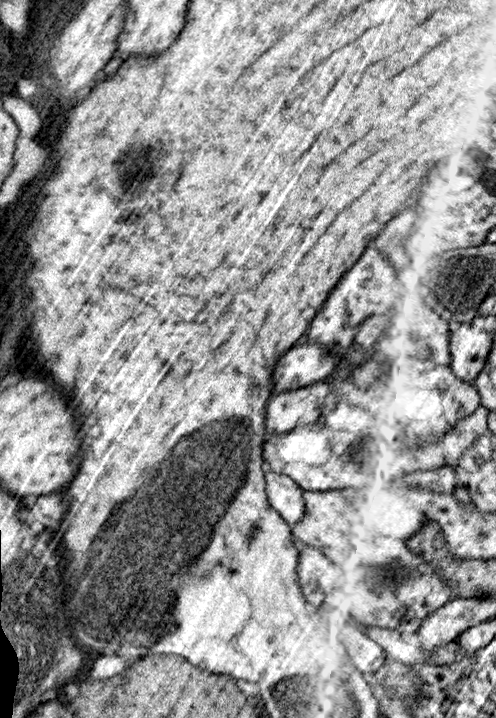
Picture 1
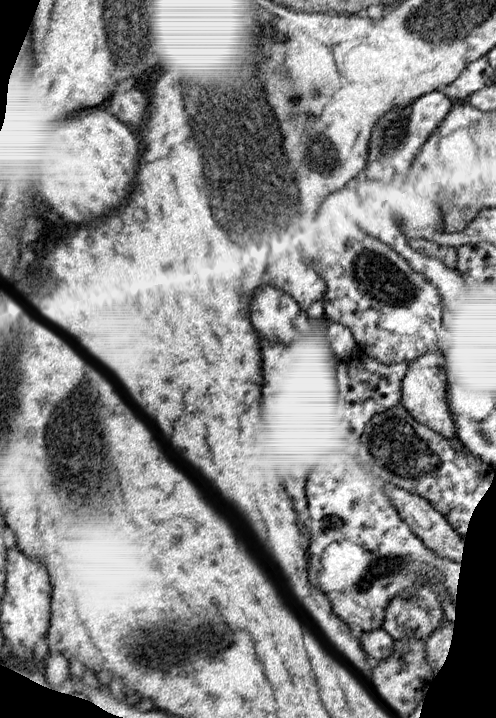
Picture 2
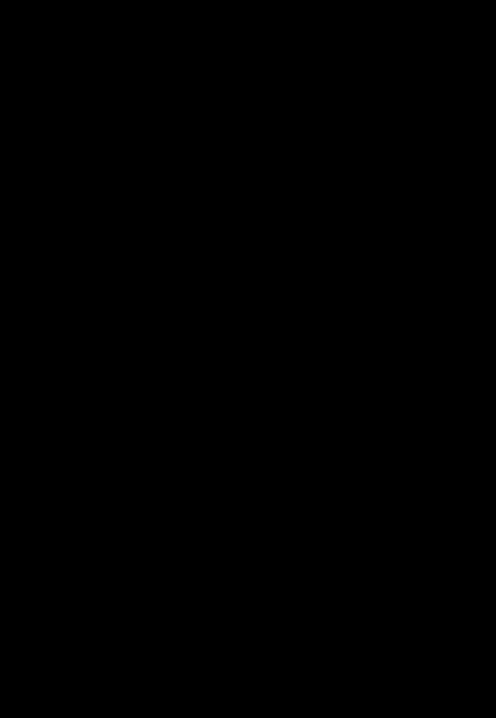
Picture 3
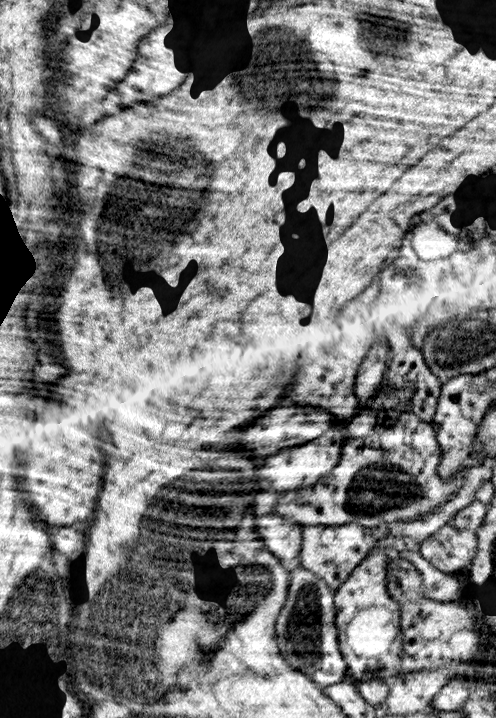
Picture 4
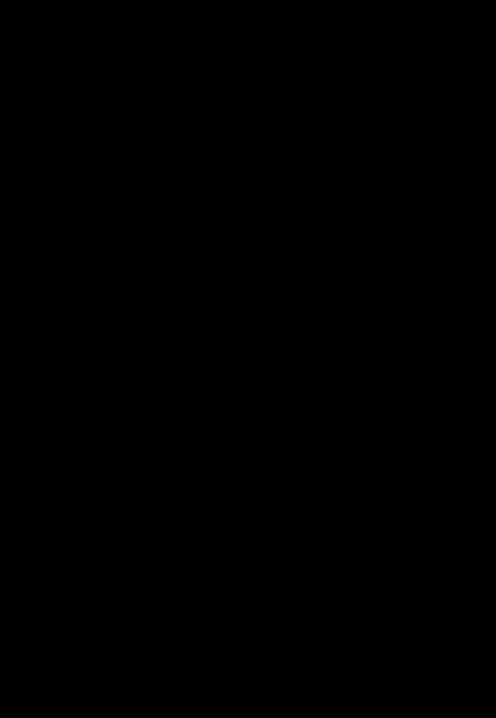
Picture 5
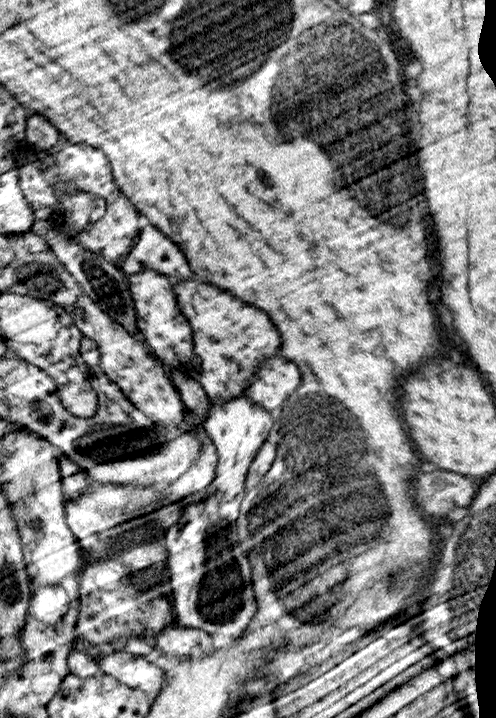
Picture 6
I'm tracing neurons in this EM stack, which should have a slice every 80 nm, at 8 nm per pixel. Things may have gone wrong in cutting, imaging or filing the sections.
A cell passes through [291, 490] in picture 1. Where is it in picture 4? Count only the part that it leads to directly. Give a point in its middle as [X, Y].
[283, 536]

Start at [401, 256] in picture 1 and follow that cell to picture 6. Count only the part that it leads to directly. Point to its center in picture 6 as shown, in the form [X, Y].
[151, 251]

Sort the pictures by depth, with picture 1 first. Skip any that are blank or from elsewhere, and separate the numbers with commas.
1, 2, 4, 6

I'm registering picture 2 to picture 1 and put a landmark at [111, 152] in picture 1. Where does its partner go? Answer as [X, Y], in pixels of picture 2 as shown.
[46, 442]

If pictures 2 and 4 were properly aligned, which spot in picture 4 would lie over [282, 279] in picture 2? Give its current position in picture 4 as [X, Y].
[293, 453]

